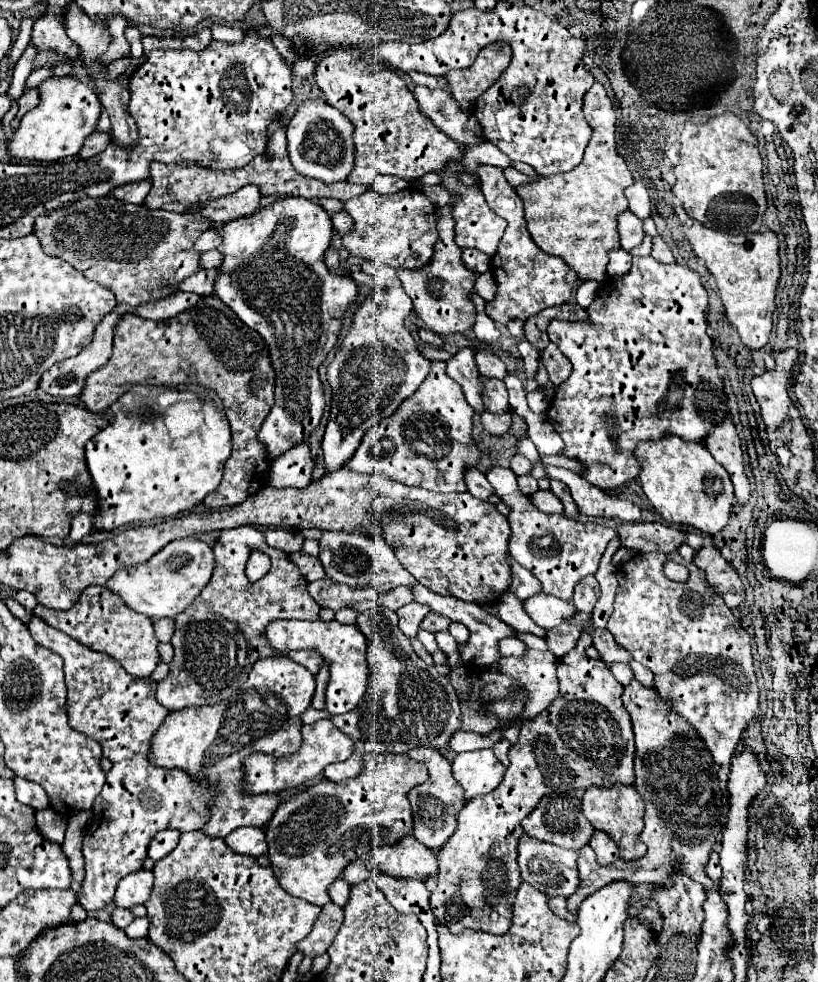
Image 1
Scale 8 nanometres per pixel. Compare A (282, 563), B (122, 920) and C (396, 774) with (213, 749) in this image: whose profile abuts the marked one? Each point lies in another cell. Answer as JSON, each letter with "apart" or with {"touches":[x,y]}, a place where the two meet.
{"A":{"touches":[234,694]},"B":"apart","C":{"touches":[272,816]}}

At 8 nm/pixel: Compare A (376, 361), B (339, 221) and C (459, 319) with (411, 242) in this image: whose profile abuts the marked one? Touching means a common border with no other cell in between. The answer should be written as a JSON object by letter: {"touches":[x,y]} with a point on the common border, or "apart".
{"A":{"touches":[381,263]},"B":{"touches":[353,222]},"C":{"touches":[433,248]}}

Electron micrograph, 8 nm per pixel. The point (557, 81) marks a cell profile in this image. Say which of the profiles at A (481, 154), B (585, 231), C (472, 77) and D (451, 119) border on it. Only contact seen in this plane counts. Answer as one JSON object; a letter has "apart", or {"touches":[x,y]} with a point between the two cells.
{"A":{"touches":[498,149]},"B":{"touches":[588,140]},"C":{"touches":[474,61]},"D":{"touches":[478,124]}}

